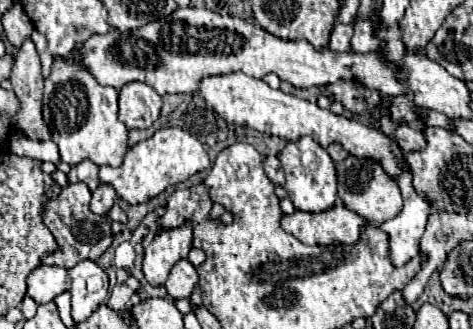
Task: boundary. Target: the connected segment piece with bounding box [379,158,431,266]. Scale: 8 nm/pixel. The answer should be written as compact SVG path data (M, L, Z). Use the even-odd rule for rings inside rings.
M397 158L397 160L399 160L399 168L401 168L401 176L397 178L397 184L403 194L403 210L393 220L387 220L379 228L389 234L389 240L391 240L389 248L391 248L393 264L403 266L419 252L419 240L425 232L425 224L427 224L427 216L431 212L431 206L429 206L429 202L425 202L417 196L413 184L411 184L413 174L409 170L409 164L401 158Z

